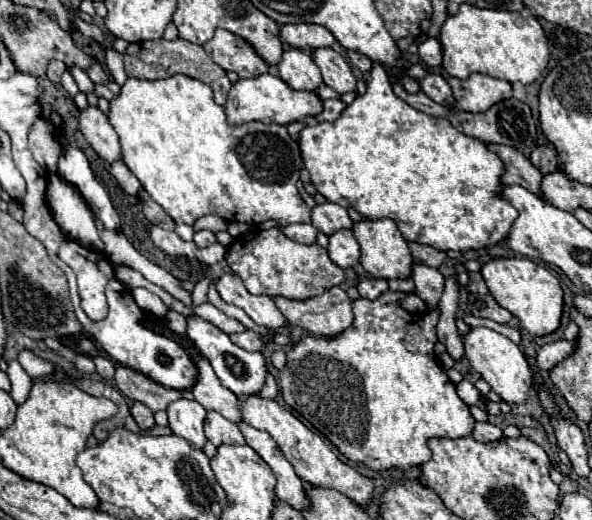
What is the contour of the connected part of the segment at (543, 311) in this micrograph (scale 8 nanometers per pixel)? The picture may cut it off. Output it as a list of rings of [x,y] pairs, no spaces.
[[[493,258],[483,264],[481,274],[493,298],[517,316],[523,328],[533,336],[545,336],[557,330],[563,312],[563,290],[559,280],[541,264],[529,258]]]

